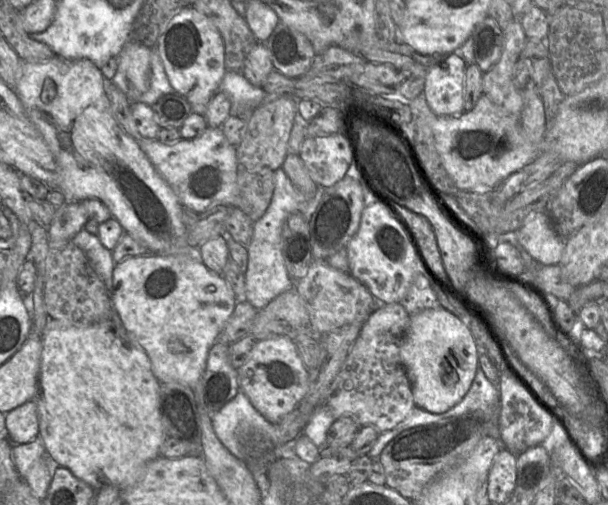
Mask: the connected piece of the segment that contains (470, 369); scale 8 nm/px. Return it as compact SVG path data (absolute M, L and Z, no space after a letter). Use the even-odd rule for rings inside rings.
M443 307L410 316L400 346L400 359L410 381L416 407L434 414L446 412L466 395L479 366L479 353L468 327Z

